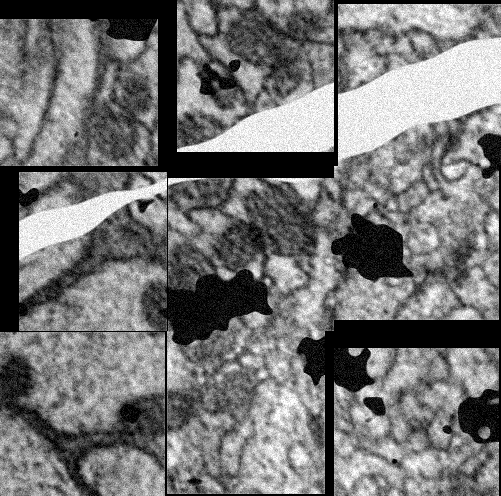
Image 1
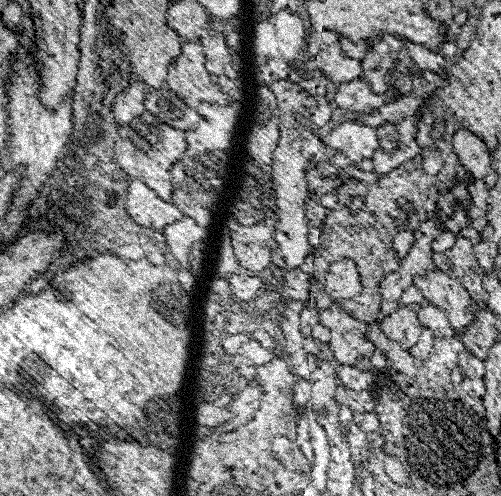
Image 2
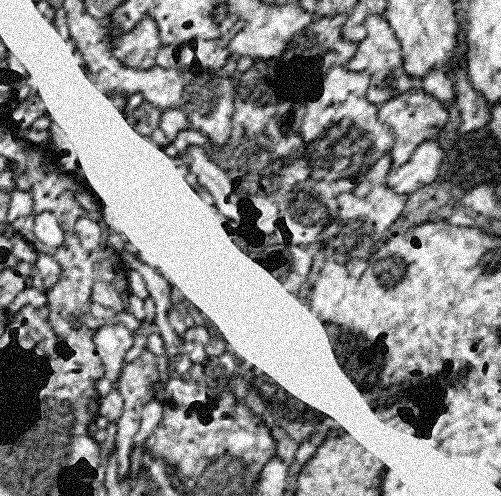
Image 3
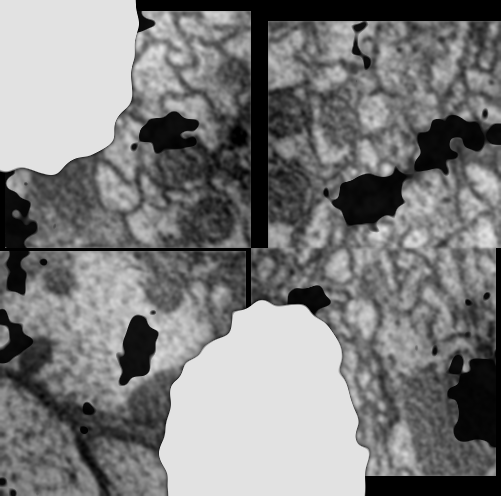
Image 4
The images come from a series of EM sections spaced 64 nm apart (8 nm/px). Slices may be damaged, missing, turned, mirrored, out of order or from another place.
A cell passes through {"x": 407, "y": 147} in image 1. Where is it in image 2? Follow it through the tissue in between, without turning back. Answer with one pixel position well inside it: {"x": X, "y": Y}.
{"x": 376, "y": 66}

